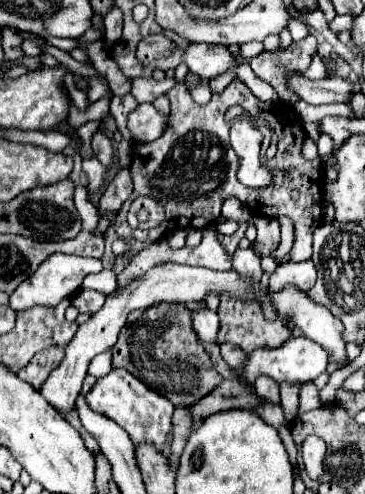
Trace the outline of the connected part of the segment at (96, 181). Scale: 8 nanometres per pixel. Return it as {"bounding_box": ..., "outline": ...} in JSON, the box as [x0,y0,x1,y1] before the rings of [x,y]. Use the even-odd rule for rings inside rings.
{"bounding_box":[83,157,107,195],"outline":[[[93,157],[93,159],[85,159],[85,161],[83,161],[83,171],[85,171],[87,179],[89,179],[89,185],[87,185],[89,195],[93,195],[93,193],[101,191],[107,169],[105,169],[101,163],[97,163],[97,159]]]}

